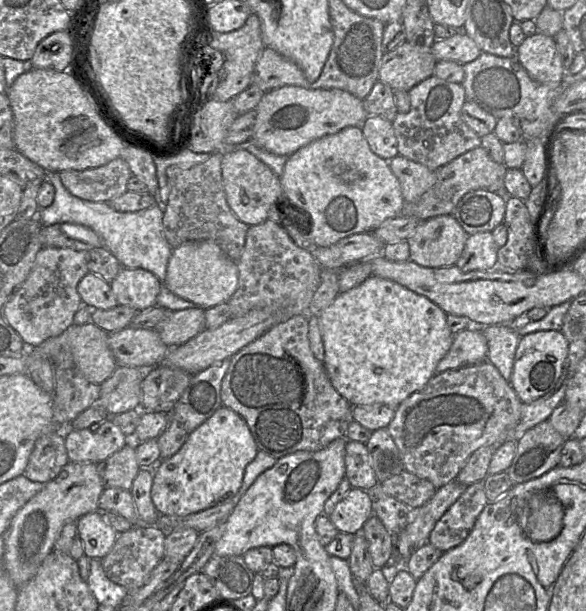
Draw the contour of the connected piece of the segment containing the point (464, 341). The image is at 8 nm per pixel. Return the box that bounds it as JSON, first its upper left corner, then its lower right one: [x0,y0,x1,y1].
[436,327,488,373]

